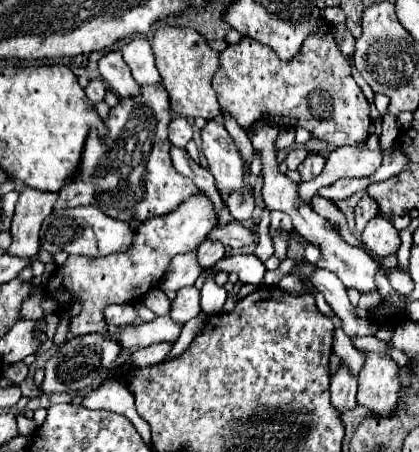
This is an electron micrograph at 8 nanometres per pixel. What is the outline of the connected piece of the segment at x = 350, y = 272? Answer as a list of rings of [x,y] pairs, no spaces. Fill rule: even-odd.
[[[257,122],[249,130],[253,132],[253,136],[251,136],[253,150],[259,154],[261,164],[263,164],[263,200],[265,200],[267,208],[269,210],[281,210],[281,212],[285,212],[293,220],[293,228],[307,242],[311,242],[313,246],[317,246],[321,250],[321,258],[317,262],[319,268],[327,268],[327,270],[335,272],[347,288],[357,288],[361,294],[373,290],[375,288],[375,274],[377,274],[379,264],[365,250],[349,246],[337,232],[333,232],[329,228],[327,220],[323,216],[315,214],[309,202],[303,202],[301,200],[299,186],[287,174],[281,174],[279,172],[279,166],[277,166],[277,148],[275,148],[275,138],[279,134],[279,128],[277,126],[271,126],[269,122]]]

